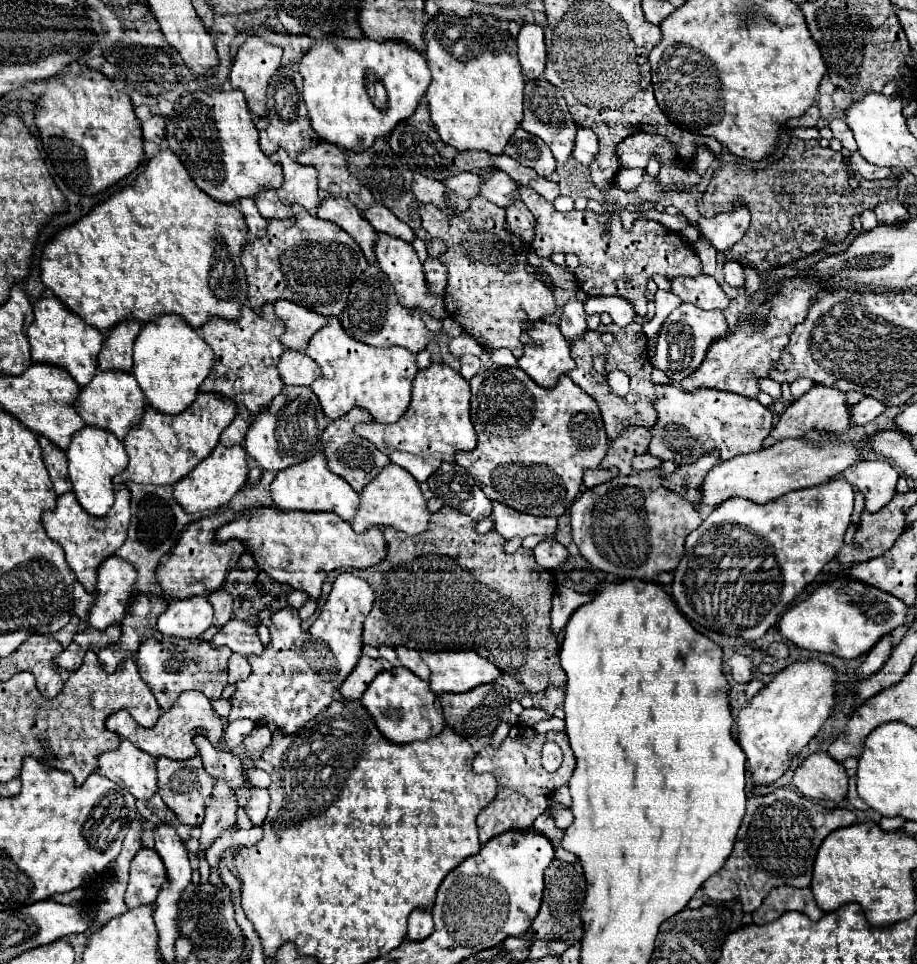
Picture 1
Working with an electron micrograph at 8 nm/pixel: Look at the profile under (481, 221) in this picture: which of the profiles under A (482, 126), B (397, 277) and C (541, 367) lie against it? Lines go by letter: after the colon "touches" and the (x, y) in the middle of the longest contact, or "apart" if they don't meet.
A: apart
B: touches (445, 305)
C: touches (534, 324)

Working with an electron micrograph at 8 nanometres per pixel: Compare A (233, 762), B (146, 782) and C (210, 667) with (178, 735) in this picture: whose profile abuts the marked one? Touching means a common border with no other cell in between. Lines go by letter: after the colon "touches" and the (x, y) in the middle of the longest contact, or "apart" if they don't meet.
A: touches (204, 737)
B: touches (138, 747)
C: touches (187, 691)

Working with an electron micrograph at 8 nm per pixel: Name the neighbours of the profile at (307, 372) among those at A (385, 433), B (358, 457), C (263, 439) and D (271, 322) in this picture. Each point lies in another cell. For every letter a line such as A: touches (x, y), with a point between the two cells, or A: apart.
A: apart
B: apart
C: touches (297, 386)
D: touches (278, 368)

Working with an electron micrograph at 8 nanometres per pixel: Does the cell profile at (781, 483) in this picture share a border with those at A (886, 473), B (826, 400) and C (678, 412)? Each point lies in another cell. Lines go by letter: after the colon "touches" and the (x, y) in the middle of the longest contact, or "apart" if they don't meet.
A: touches (851, 465)
B: touches (782, 440)
C: touches (739, 455)

